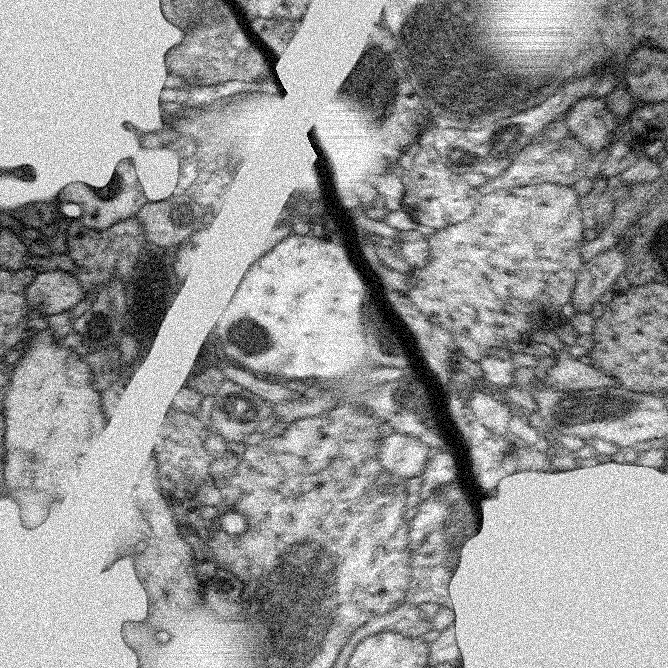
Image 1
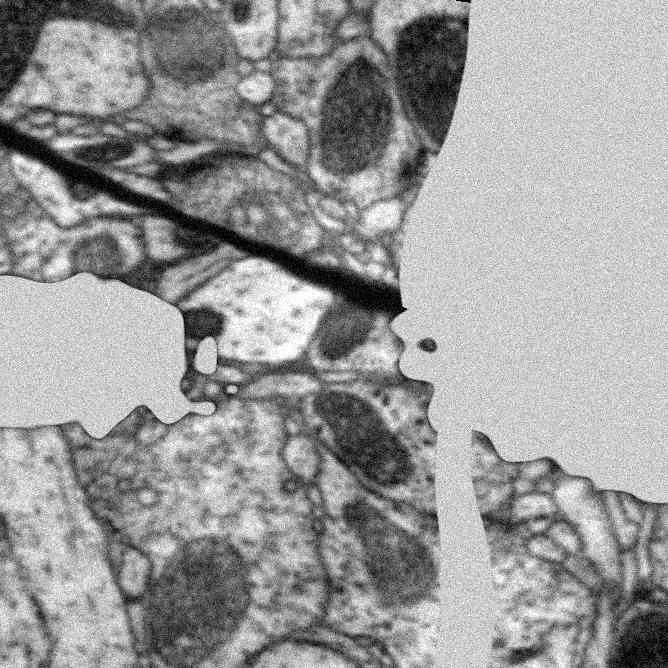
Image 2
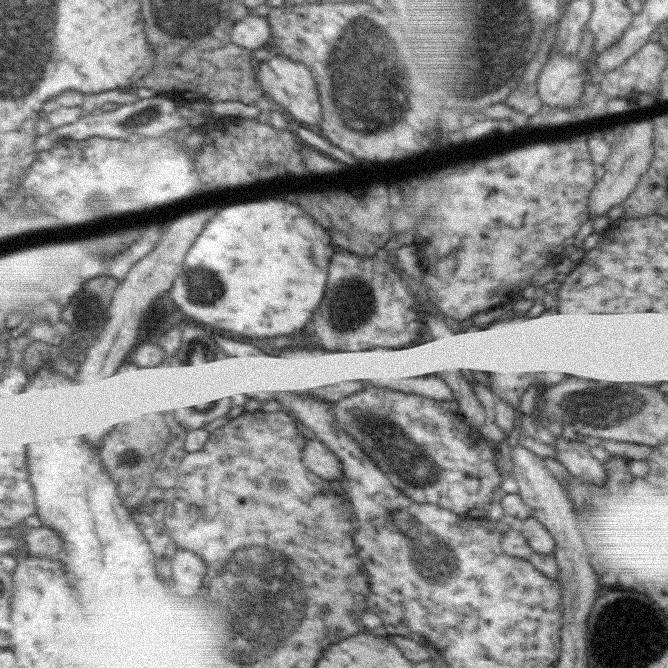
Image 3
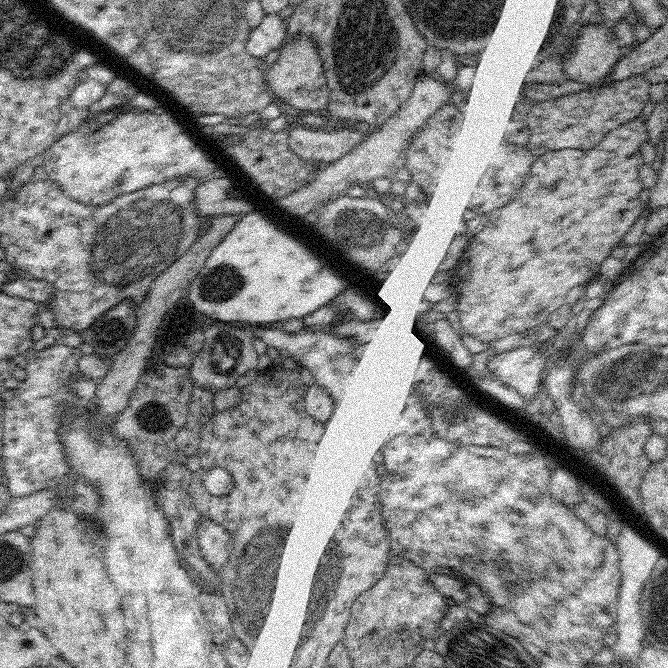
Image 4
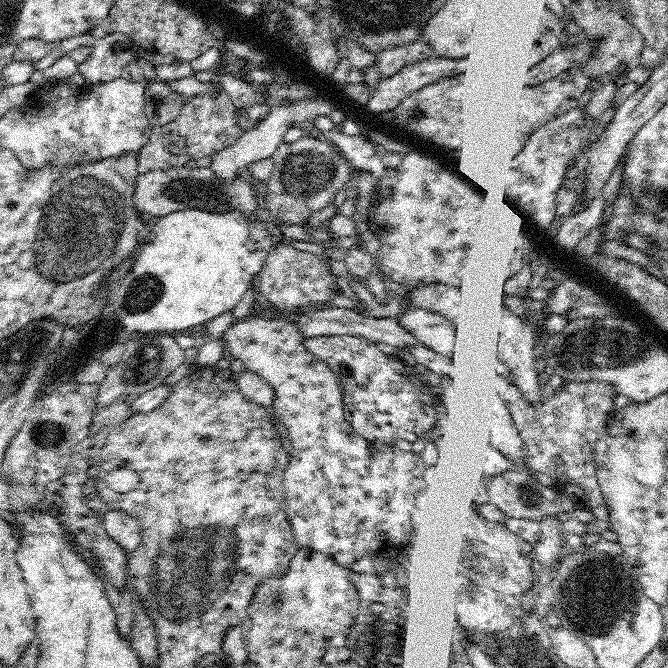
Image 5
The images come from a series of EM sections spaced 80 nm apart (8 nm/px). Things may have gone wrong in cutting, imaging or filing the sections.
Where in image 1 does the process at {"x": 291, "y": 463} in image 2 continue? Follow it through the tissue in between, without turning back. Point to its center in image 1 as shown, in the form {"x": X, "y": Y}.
{"x": 404, "y": 454}

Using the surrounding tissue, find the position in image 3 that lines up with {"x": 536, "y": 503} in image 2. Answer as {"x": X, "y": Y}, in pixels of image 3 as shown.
{"x": 508, "y": 501}

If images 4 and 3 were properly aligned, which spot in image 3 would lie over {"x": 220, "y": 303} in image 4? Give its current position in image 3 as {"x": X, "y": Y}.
{"x": 198, "y": 310}

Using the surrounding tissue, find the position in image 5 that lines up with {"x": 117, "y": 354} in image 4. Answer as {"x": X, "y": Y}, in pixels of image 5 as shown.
{"x": 25, "y": 365}

